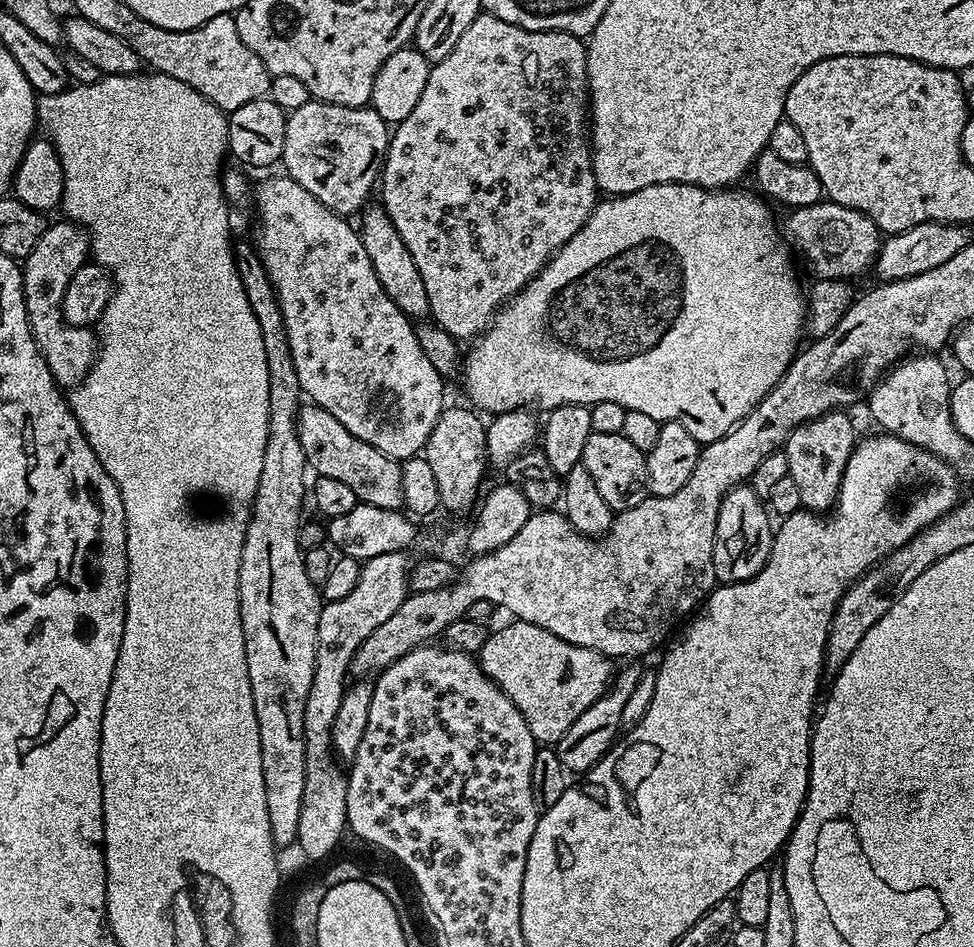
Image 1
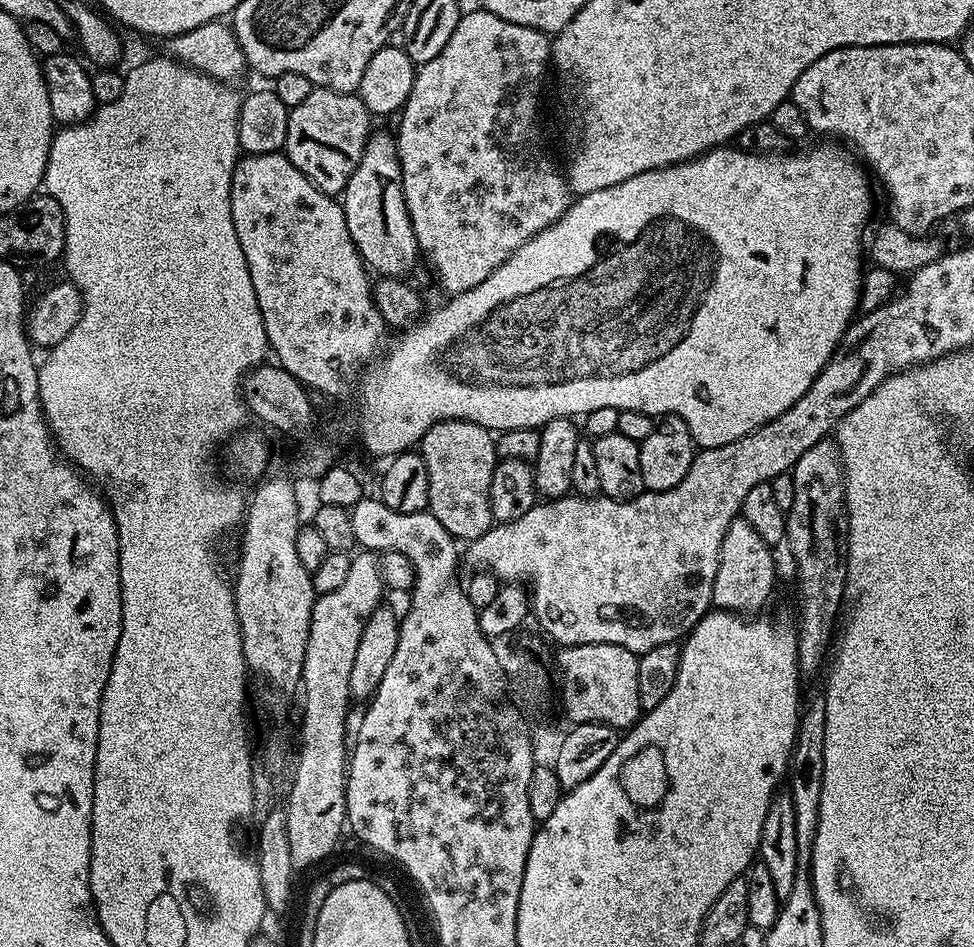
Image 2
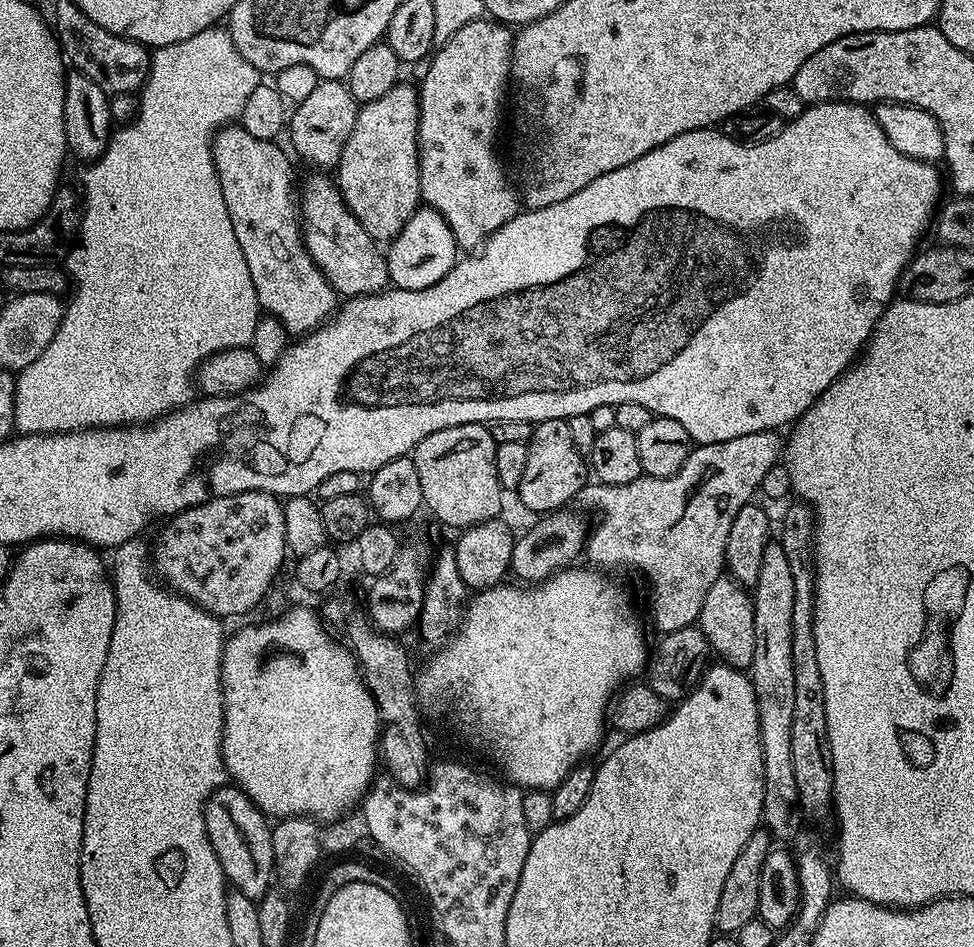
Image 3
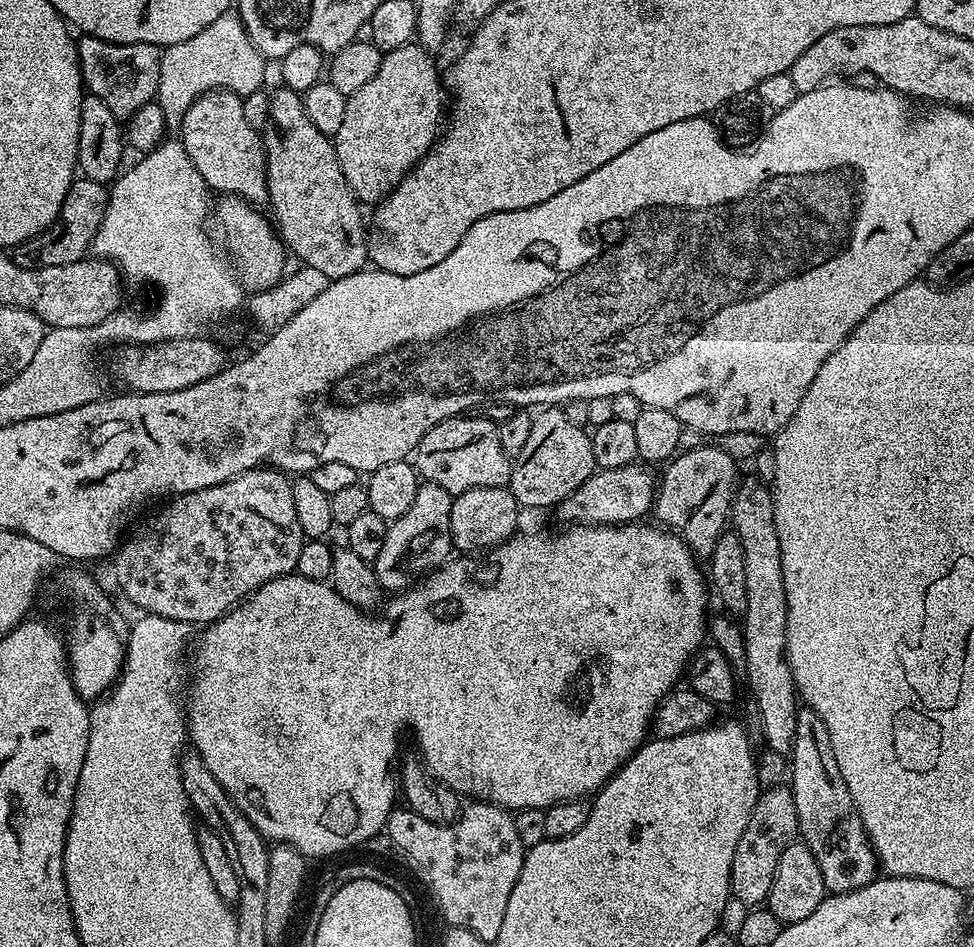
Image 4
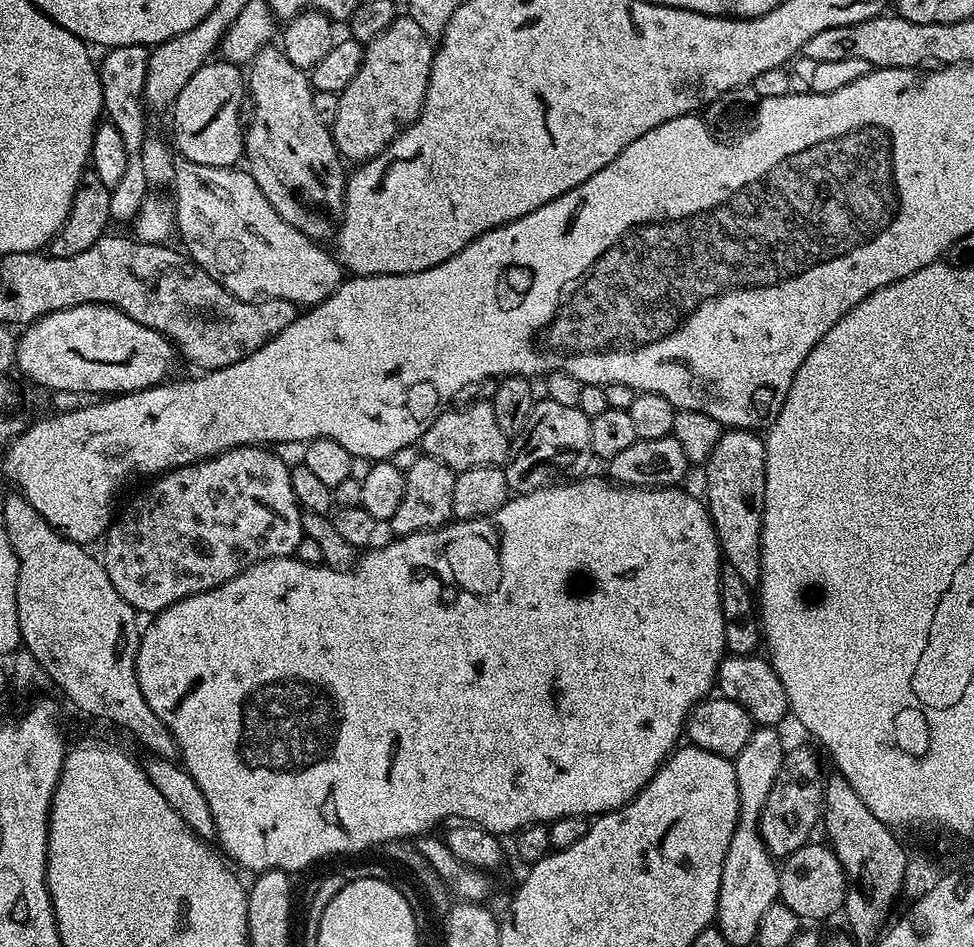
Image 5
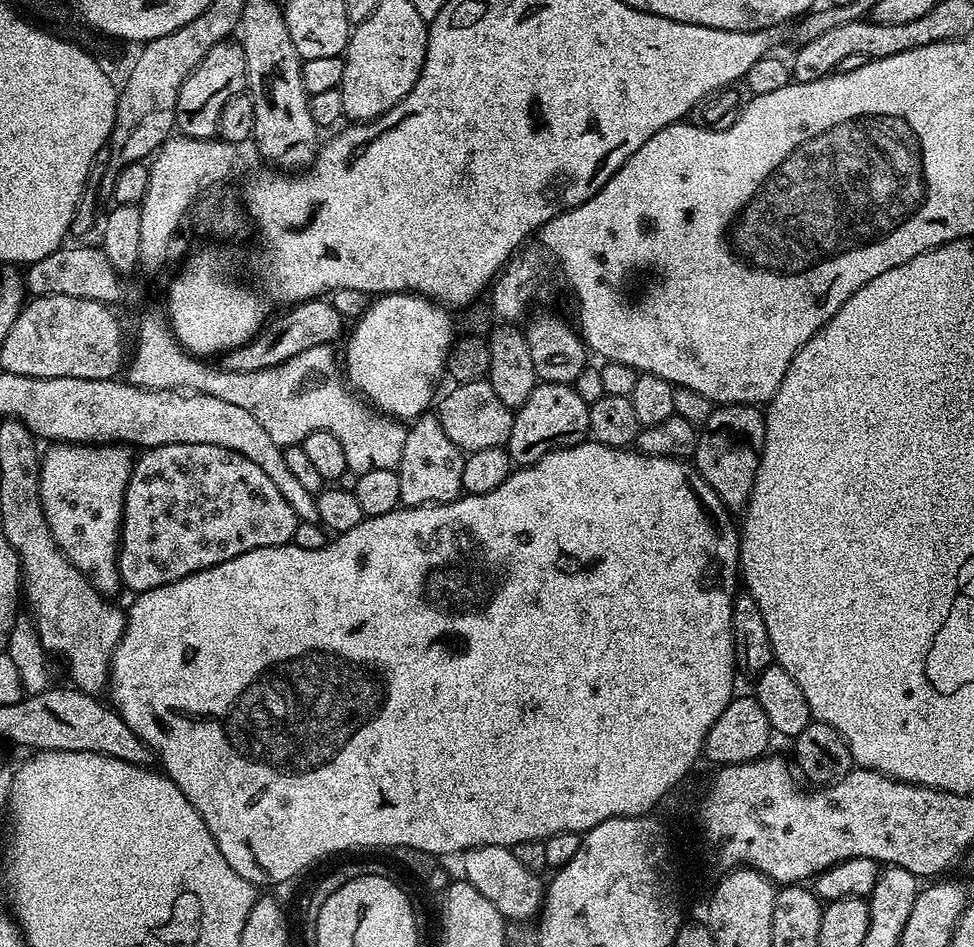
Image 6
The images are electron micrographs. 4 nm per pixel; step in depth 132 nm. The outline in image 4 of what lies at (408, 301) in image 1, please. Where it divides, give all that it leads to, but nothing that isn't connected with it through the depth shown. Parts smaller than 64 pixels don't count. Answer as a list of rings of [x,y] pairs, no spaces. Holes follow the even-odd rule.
[[[413,42],[406,46],[398,46],[398,50],[383,53],[378,66],[378,74],[362,86],[346,102],[346,115],[342,117],[342,126],[334,137],[338,166],[356,195],[364,206],[375,206],[389,196],[402,182],[406,173],[416,167],[416,163],[427,154],[428,149],[438,139],[440,124],[440,88],[442,92],[442,76],[436,73],[436,64],[431,60],[430,52]]]

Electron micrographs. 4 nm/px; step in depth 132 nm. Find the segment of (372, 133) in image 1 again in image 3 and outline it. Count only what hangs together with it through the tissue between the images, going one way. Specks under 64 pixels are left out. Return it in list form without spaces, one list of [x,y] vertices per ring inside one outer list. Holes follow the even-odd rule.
[[[321,80],[318,86],[314,86],[313,92],[306,97],[306,102],[295,105],[290,116],[290,132],[292,128],[292,144],[296,152],[308,164],[313,164],[313,169],[335,169],[340,162],[340,155],[346,146],[346,138],[350,138],[350,130],[354,130],[358,102],[352,97],[352,92],[344,80]]]

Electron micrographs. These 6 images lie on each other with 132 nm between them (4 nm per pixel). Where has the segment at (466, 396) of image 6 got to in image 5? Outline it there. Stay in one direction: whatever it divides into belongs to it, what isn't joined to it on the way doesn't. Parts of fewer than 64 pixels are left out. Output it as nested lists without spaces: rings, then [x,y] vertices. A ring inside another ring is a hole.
[[[484,402],[484,404],[468,404],[465,408],[449,407],[434,421],[430,430],[426,430],[422,447],[424,447],[423,451],[427,455],[433,456],[436,460],[441,460],[446,466],[450,466],[453,472],[457,473],[470,470],[474,466],[503,465],[508,459],[510,438],[504,433],[502,426],[498,426],[498,418],[494,416],[491,403]]]

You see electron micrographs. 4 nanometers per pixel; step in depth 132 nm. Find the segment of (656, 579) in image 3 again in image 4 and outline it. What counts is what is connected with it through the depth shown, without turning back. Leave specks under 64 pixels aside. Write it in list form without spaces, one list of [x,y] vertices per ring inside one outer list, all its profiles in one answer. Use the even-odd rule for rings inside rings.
[[[701,446],[681,451],[667,461],[655,495],[654,515],[663,527],[675,530],[697,557],[712,555],[714,542],[726,531],[732,510],[732,497],[738,487],[738,461],[719,446]]]

